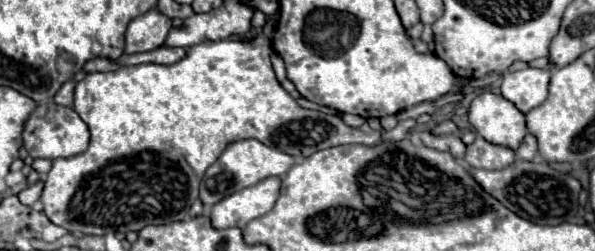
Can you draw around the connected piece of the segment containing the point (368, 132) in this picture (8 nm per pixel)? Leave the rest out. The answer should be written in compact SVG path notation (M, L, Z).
M270 18L267 19L267 24L263 32L252 41L252 43L242 43L236 39L224 39L224 41L206 41L200 45L194 45L188 49L188 55L174 63L174 65L154 65L154 63L146 63L146 65L130 65L130 67L120 67L118 71L110 71L110 73L88 73L86 79L82 79L76 85L74 91L74 111L80 115L80 119L88 125L90 131L90 145L84 153L74 155L74 157L66 157L66 159L54 159L50 173L46 175L44 181L44 189L42 189L42 211L44 215L58 227L64 227L66 231L74 233L74 235L106 235L110 231L116 233L128 233L128 231L140 231L148 225L170 225L176 221L184 221L188 219L188 211L192 207L192 203L198 199L198 187L200 181L206 173L206 169L216 161L216 157L220 157L220 153L232 143L232 141L240 141L240 139L248 139L254 137L260 143L268 145L268 147L276 147L288 155L294 157L310 157L316 151L322 149L330 149L336 145L350 145L350 143L360 143L366 147L374 147L378 143L382 143L382 129L374 131L368 127L368 123L364 123L362 127L354 129L348 127L340 117L336 115L326 115L322 111L308 111L302 109L278 83L272 63L270 63L270 55L273 53L272 40L276 22Z

